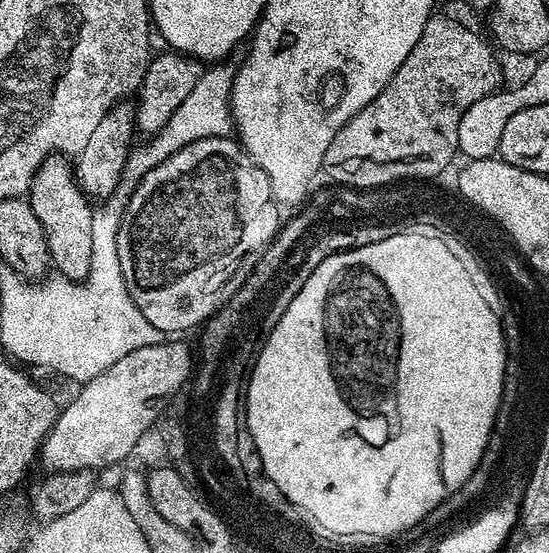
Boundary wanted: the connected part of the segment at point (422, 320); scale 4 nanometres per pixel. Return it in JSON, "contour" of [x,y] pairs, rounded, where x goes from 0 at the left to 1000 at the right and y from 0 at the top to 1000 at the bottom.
{"contour":[[[740,421],[738,425],[721,425],[703,429],[701,434],[681,436],[679,441],[659,443],[658,447],[641,447],[634,452],[614,454],[601,459],[587,472],[590,483],[576,488],[576,497],[566,497],[557,515],[550,515],[546,541],[532,546],[532,555],[521,559],[517,584],[503,591],[503,606],[488,618],[488,635],[474,649],[474,665],[463,673],[459,716],[452,722],[452,738],[459,743],[459,774],[463,781],[464,801],[474,801],[474,817],[477,828],[488,837],[488,854],[499,861],[503,873],[515,877],[517,886],[532,893],[532,902],[550,906],[554,917],[561,917],[565,931],[576,931],[587,946],[599,946],[603,962],[636,962],[639,960],[721,960],[725,949],[741,949],[763,935],[778,917],[791,917],[794,902],[803,908],[816,895],[843,877],[852,863],[862,855],[867,837],[867,823],[874,821],[885,808],[887,772],[900,769],[907,759],[903,741],[911,736],[911,720],[918,722],[922,714],[920,669],[923,660],[922,600],[913,591],[913,571],[900,561],[893,550],[882,542],[878,528],[867,521],[867,512],[860,506],[856,492],[845,485],[845,476],[838,470],[840,463],[831,454],[816,448],[805,436],[789,430],[767,429],[763,423]]]}

